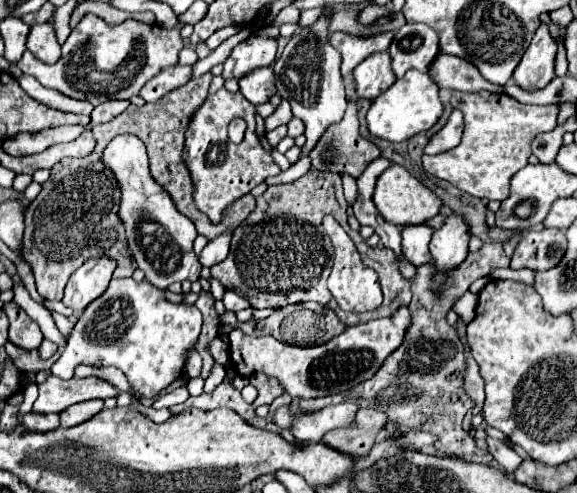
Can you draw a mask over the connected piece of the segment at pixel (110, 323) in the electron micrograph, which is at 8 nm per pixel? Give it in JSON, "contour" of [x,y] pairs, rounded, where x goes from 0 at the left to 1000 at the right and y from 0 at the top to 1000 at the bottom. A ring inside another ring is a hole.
{"contour":[[[231,564],[192,568],[185,592],[161,609],[133,649],[106,726],[88,742],[88,759],[116,771],[133,738],[199,742],[220,763],[237,799],[269,807],[314,763],[321,714],[338,706],[350,653],[341,621],[300,617],[258,572],[234,572]]]}

